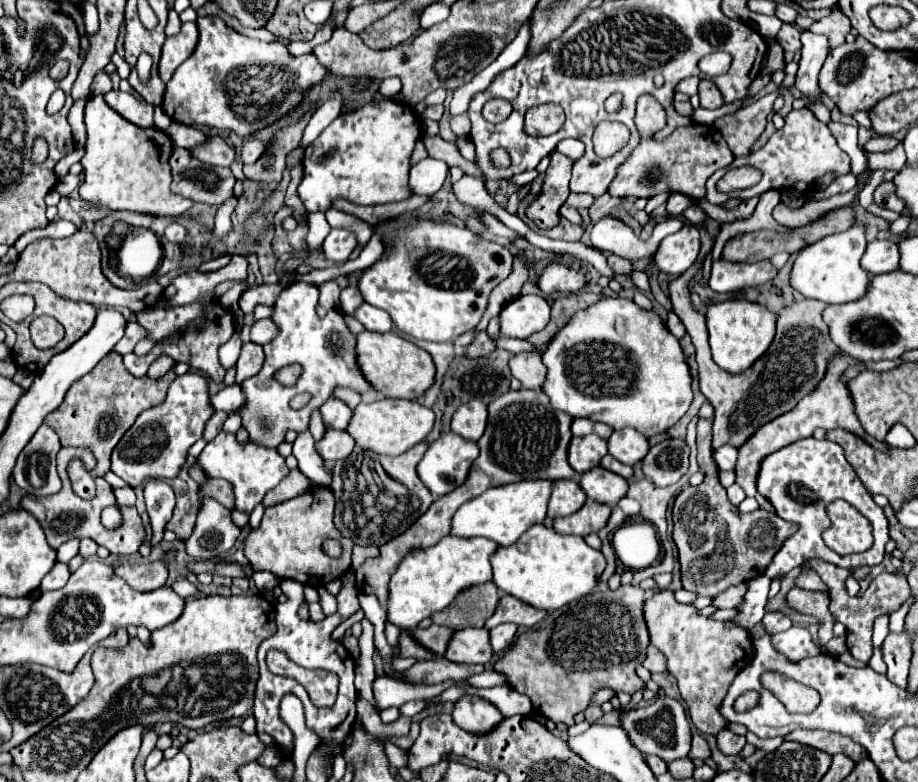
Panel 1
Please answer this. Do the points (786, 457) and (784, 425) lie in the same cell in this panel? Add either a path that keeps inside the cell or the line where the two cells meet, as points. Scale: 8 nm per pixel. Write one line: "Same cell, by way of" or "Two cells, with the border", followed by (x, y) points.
Two cells, with the border (758, 493), (756, 479), (761, 462), (769, 454), (793, 442), (813, 437)

